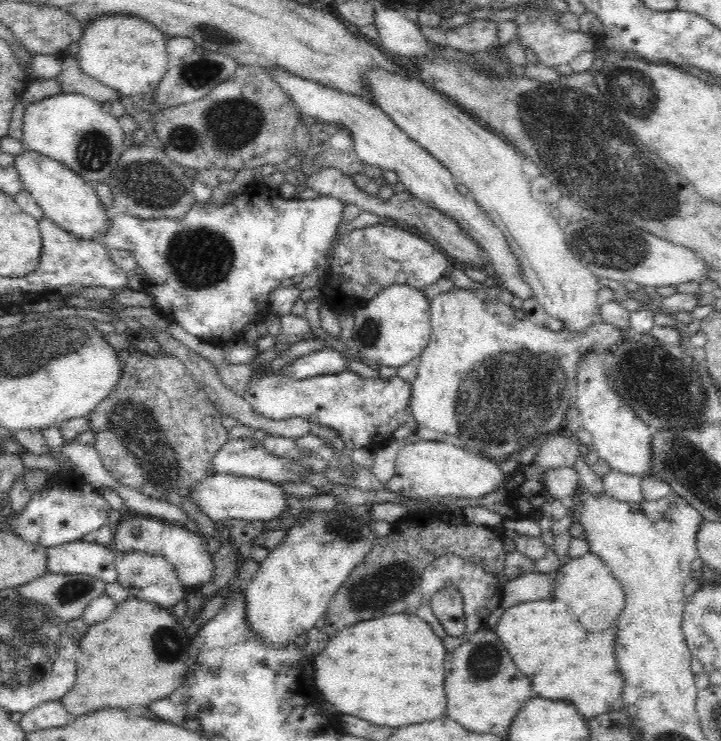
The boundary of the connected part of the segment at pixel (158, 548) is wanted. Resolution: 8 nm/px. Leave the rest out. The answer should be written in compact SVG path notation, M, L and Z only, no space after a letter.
M123 508L121 521L112 533L113 540L109 546L119 557L121 555L135 555L139 552L162 556L172 564L180 585L187 591L200 590L201 586L204 586L212 578L215 564L213 554L208 551L208 538L200 535L195 529L184 528L157 517L136 514L132 516L128 509Z

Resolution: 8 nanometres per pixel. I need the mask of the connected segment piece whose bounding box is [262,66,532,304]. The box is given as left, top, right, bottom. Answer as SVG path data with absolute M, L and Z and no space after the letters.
M264 66L262 69L280 85L280 89L288 95L288 98L292 99L300 116L311 116L316 118L316 123L349 130L356 157L362 164L370 164L383 171L393 171L398 176L398 182L404 185L405 191L456 220L460 228L463 228L485 250L490 263L494 265L505 288L511 291L517 304L532 297L532 291L524 281L519 261L510 251L510 245L502 231L492 223L473 198L462 196L456 191L456 182L452 174L434 156L401 132L380 107L370 103L366 98L328 88L316 81L296 76L283 68Z

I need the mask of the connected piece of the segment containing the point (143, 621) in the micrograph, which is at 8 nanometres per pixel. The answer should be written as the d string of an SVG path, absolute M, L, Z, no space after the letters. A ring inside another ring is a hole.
M130 597L118 604L106 622L89 626L88 632L78 642L80 650L76 656L76 684L60 698L70 718L108 706L148 706L152 700L166 698L168 694L172 694L184 682L184 676L188 672L188 663L182 660L187 660L190 645L188 642L178 644L178 640L184 640L178 638L178 634L184 632L182 628L176 624L174 614L168 614L166 608L136 597ZM184 648L188 648L188 652ZM162 650L182 650L186 654L178 652L176 660L166 660L160 656Z

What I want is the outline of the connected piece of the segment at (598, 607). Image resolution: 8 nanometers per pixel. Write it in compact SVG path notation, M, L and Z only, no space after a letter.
M590 552L571 559L556 570L553 594L554 598L566 602L566 606L578 616L578 622L588 632L602 632L617 624L625 606L624 591L620 583L614 579L608 566L602 563L602 559Z

